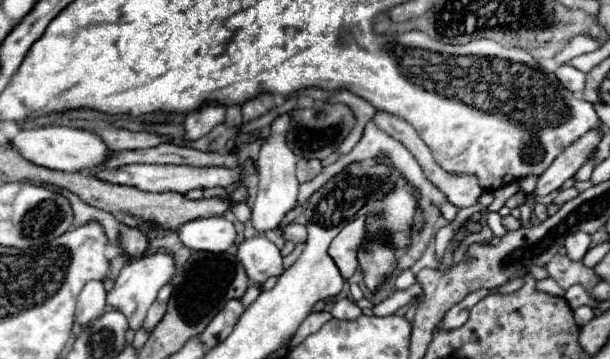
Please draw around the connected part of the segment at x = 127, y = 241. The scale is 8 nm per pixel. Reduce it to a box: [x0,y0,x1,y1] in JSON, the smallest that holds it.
[121,227,147,259]

